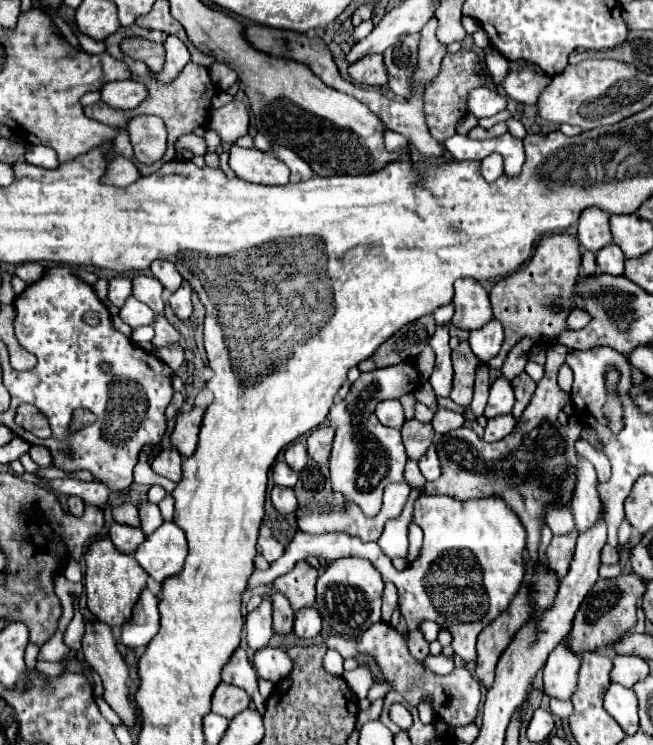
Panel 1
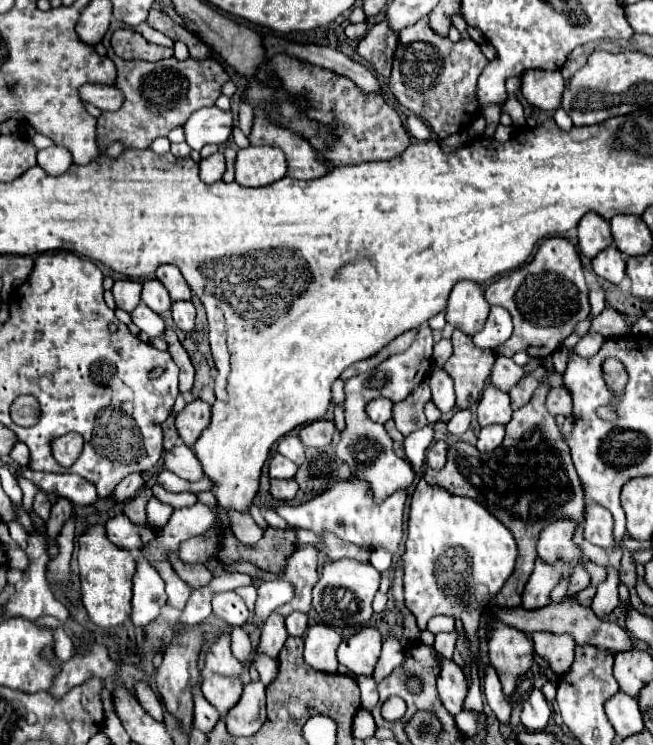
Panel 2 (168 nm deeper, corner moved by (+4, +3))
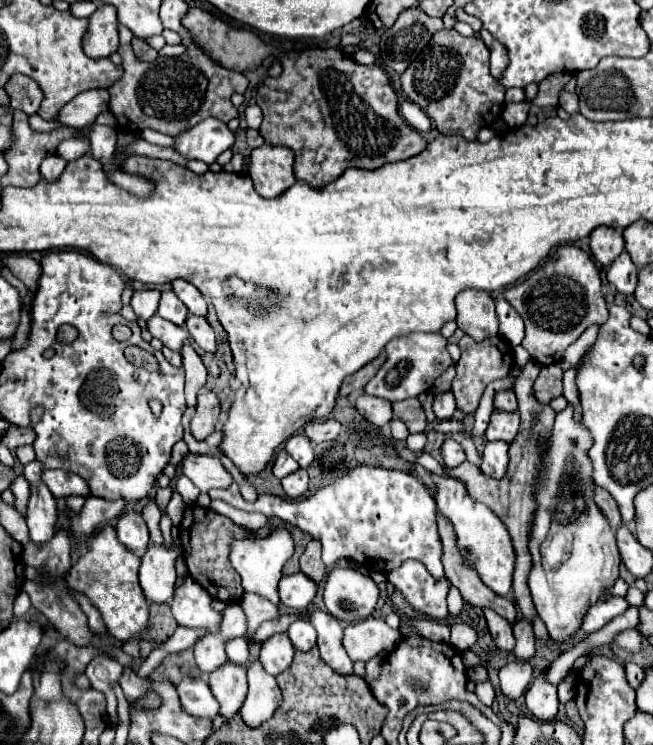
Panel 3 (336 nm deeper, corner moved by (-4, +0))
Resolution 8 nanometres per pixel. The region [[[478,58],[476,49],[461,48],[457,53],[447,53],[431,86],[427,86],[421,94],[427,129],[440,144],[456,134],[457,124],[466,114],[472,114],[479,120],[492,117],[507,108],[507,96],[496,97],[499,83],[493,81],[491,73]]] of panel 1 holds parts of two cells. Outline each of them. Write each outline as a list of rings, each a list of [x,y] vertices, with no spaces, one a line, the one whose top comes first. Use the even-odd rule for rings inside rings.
[[[461,48],[457,53],[447,53],[440,63],[441,69],[432,80],[431,86],[427,86],[421,94],[427,129],[429,129],[430,136],[440,144],[456,134],[458,122],[468,114],[470,91],[480,86],[493,90],[499,89],[499,83],[493,81],[491,73],[482,66],[478,58],[476,49]]]
[[[480,86],[470,91],[468,95],[468,114],[474,115],[479,120],[483,117],[492,117],[499,111],[504,111],[508,105],[507,96],[496,97],[497,91],[486,86]]]

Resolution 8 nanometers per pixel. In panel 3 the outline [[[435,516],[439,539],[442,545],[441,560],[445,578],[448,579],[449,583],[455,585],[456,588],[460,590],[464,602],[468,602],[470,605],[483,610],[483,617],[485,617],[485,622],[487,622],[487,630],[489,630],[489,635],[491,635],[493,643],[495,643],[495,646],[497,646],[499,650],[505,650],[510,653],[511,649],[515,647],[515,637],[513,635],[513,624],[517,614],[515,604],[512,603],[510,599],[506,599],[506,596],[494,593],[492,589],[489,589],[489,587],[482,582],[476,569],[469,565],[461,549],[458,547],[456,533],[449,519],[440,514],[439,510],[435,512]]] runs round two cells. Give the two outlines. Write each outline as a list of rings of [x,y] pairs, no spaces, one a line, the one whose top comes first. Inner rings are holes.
[[[439,510],[435,512],[437,529],[439,534],[439,539],[442,545],[442,566],[444,568],[445,578],[452,585],[455,585],[457,589],[460,590],[462,600],[464,602],[470,603],[474,607],[478,607],[480,610],[485,608],[492,609],[494,612],[498,613],[504,619],[507,619],[509,623],[514,624],[516,619],[517,610],[510,599],[506,599],[506,596],[501,596],[492,589],[489,589],[486,584],[482,582],[478,572],[473,566],[470,566],[458,547],[456,533],[454,532],[453,526],[451,526],[449,519],[440,514]]]
[[[483,609],[483,617],[487,622],[489,635],[499,650],[505,650],[508,653],[515,647],[515,637],[513,635],[513,624],[507,619],[498,615],[492,609]]]

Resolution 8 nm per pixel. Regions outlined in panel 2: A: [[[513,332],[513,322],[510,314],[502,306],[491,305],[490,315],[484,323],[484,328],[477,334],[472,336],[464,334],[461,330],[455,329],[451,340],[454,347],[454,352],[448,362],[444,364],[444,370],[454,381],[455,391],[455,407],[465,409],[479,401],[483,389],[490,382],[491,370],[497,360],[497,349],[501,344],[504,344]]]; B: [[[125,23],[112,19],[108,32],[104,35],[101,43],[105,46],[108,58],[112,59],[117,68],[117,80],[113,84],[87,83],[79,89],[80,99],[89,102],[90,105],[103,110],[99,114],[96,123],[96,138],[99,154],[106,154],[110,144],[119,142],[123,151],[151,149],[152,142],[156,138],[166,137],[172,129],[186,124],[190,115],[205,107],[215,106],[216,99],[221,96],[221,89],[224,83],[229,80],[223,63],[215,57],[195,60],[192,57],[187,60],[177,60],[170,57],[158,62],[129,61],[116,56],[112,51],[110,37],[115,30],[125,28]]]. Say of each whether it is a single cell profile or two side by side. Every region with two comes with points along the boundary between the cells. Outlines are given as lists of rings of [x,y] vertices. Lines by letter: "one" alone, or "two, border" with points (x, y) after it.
A: two, border (471, 336), (472, 342), (477, 347), (494, 349)
B: two, border (115, 82), (122, 93), (122, 105), (117, 110), (103, 111)

